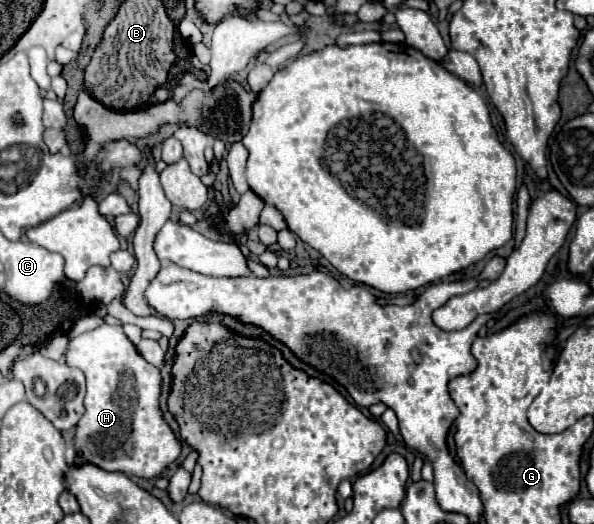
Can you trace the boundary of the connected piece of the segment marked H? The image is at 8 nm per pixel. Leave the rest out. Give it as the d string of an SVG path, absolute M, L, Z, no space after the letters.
M102 324L90 332L74 336L68 344L66 364L72 368L80 368L86 374L86 386L88 386L84 398L86 412L76 426L76 440L74 440L74 450L80 450L84 460L104 470L120 470L124 474L136 474L140 478L156 478L178 460L182 444L172 434L170 426L164 422L162 412L158 408L158 396L162 386L160 370L148 364L138 354L134 344L122 332L122 326Z

